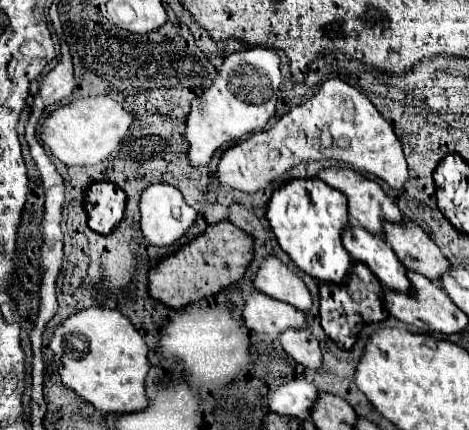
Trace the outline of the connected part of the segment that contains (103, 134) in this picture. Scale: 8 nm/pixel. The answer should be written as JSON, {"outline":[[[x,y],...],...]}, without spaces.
{"outline":[[[88,96],[64,104],[56,108],[48,118],[44,118],[40,138],[62,164],[94,166],[104,162],[112,154],[112,150],[118,148],[132,122],[134,122],[132,114],[128,114],[110,96]]]}

